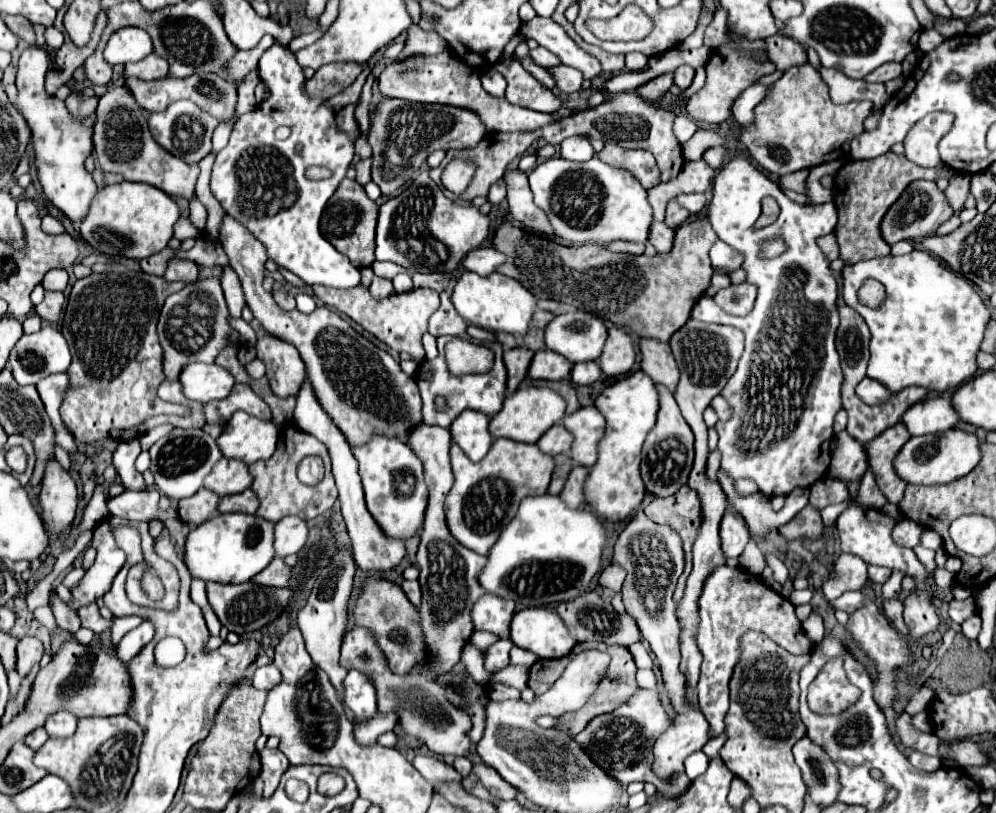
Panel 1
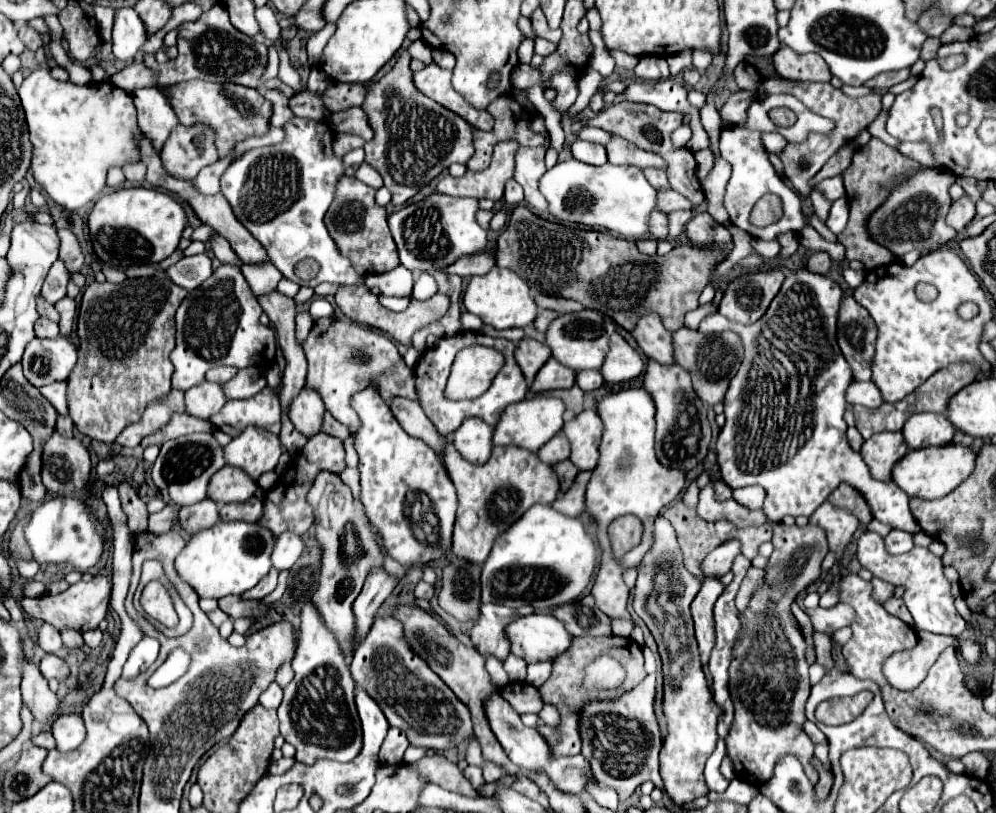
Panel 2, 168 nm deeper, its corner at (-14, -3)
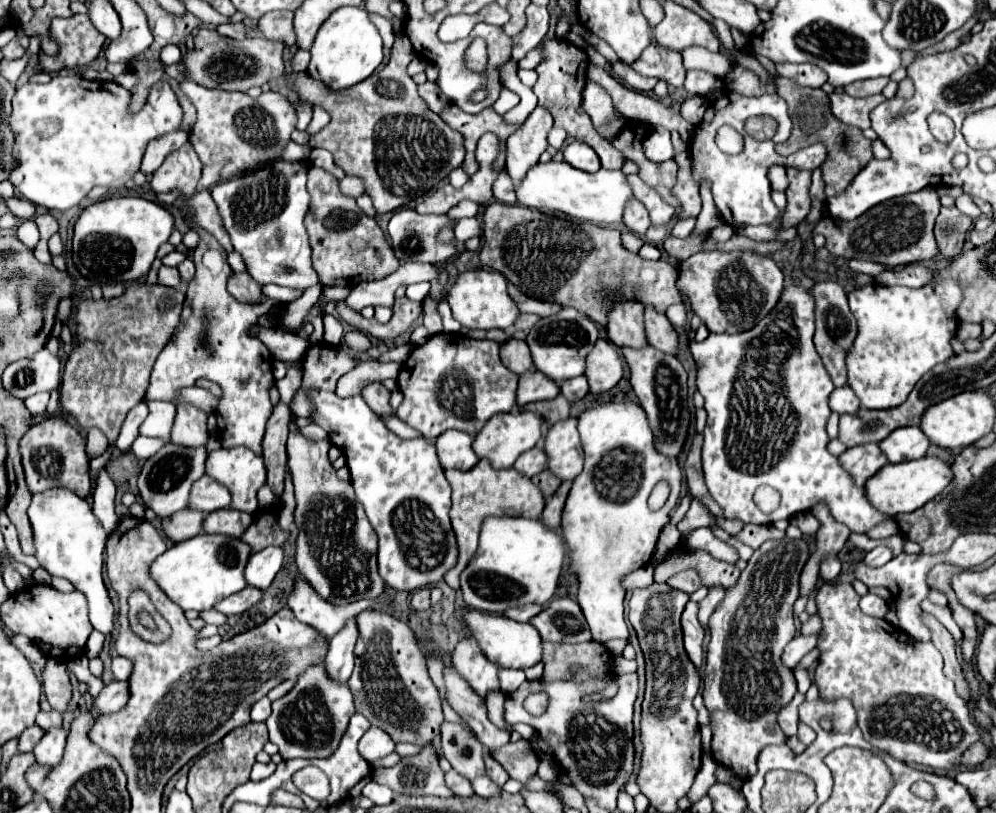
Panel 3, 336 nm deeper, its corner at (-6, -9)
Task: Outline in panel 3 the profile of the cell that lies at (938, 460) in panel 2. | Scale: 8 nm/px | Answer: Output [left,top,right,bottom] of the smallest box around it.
[865,457,953,517]

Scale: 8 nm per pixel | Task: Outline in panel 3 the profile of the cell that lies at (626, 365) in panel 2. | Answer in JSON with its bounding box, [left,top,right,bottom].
[585,339,623,393]

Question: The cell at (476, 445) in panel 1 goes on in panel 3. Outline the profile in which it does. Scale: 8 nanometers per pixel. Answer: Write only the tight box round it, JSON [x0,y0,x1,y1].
[435,431,479,471]

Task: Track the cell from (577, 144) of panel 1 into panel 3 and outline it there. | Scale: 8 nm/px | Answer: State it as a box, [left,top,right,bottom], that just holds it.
[563,141,601,173]

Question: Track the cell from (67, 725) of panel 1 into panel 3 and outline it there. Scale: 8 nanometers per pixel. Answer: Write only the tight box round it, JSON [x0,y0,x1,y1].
[33,729,67,767]

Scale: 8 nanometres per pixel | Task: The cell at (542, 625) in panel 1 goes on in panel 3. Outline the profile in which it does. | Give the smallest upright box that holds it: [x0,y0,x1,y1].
[463,611,543,669]

